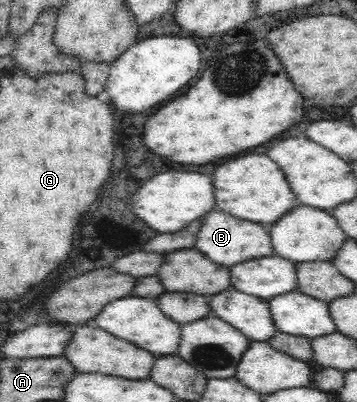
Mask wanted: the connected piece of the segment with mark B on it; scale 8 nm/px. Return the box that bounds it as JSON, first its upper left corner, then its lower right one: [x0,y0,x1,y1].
[194,210,275,266]

